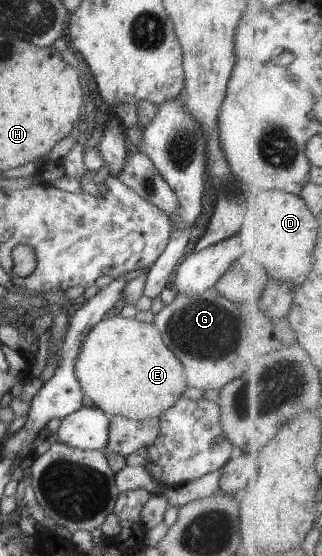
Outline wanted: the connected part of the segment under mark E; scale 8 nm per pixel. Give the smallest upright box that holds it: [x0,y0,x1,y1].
[73,315,185,421]

